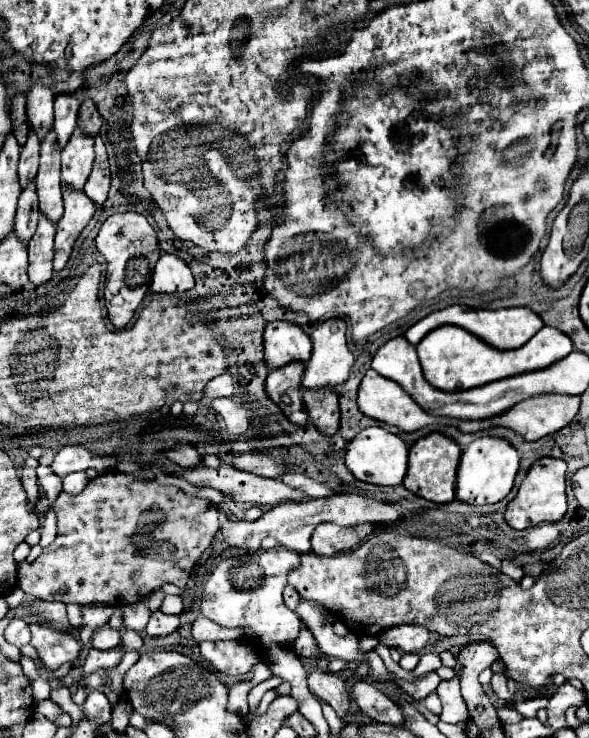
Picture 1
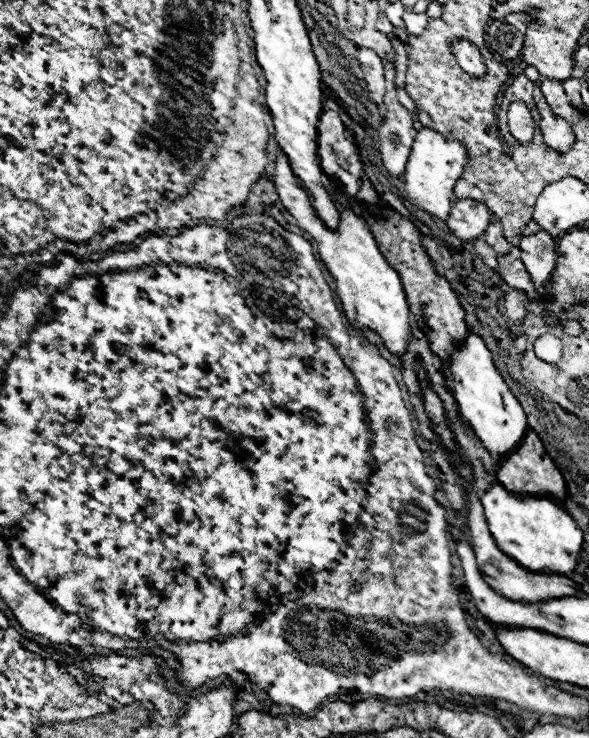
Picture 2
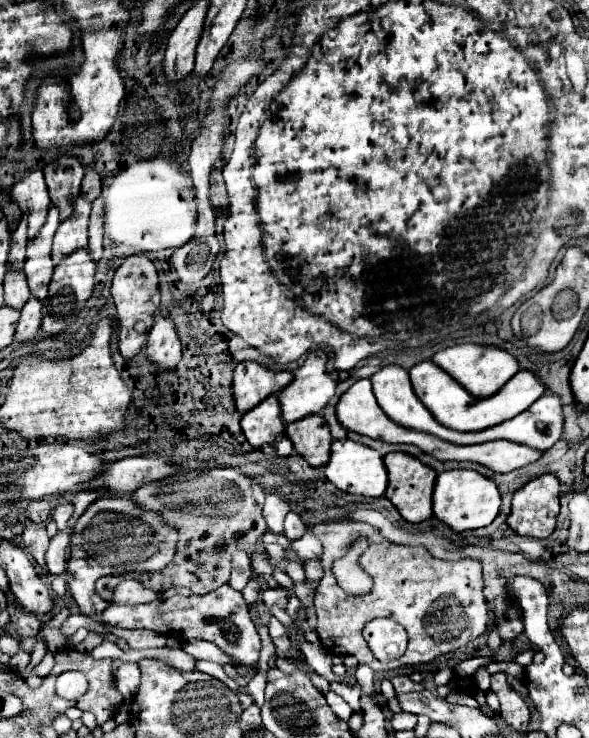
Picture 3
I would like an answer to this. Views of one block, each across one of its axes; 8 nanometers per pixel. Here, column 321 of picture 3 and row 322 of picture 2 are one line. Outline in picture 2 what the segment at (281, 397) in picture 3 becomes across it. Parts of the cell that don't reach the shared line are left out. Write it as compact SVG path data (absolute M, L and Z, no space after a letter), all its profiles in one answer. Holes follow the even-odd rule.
M278 152L276 170L274 170L274 184L276 184L278 196L284 204L284 208L296 218L296 224L312 236L312 240L316 244L314 248L318 252L318 258L324 262L328 272L334 276L336 290L338 290L338 296L344 306L348 322L356 330L364 330L364 328L374 330L382 338L384 346L394 356L402 358L408 352L408 344L412 340L412 328L410 328L412 314L406 304L406 294L404 294L400 276L386 262L382 252L378 250L378 244L376 244L372 232L368 230L366 222L360 216L356 216L348 208L348 204L342 200L342 202L338 202L340 228L336 232L330 232L314 214L308 194L298 184L296 176L292 174L292 168L290 168L286 156L282 156L282 152Z

